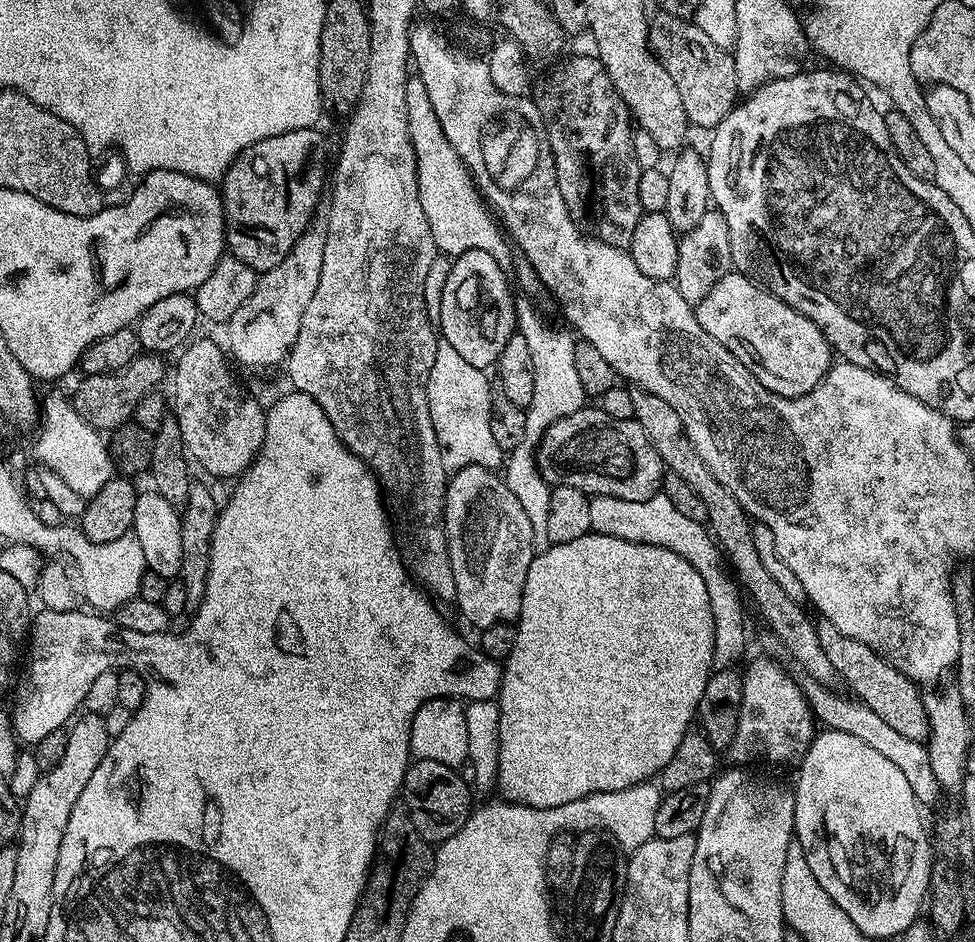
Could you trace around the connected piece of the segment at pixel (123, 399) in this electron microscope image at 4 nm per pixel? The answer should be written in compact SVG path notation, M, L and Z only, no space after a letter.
M141 354L134 357L120 372L103 372L93 376L84 376L77 386L76 393L70 396L71 404L92 428L101 434L110 434L116 428L129 423L136 415L138 402L146 394L161 387L160 379L164 376L164 364L159 355Z

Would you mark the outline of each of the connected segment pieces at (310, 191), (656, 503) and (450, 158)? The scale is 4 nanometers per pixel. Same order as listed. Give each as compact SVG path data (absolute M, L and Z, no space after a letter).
M316 126L299 128L254 142L254 146L243 148L226 170L220 188L220 197L224 199L224 242L231 256L246 262L258 274L278 266L290 254L290 246L298 242L316 215L320 195L323 192L325 195L330 180L330 156L328 160L328 140L318 129Z
M657 494L645 500L627 500L617 496L594 496L590 499L590 526L592 531L603 536L622 538L626 542L640 544L640 532L646 536L646 544L662 546L674 550L678 558L686 558L694 570L704 574L706 594L710 594L710 606L714 614L714 658L713 669L733 667L736 659L744 652L744 612L740 602L738 584L735 579L720 565L722 553L716 539L705 525L686 518L663 494Z
M418 78L409 79L406 86L406 118L410 124L410 142L414 146L416 155L416 169L418 170L418 198L422 198L422 210L426 213L426 222L430 222L430 234L436 243L437 253L449 258L461 256L466 250L486 250L498 266L506 270L514 264L514 248L509 237L502 231L497 217L490 211L485 199L480 195L472 182L468 168L460 161L454 146L442 134L442 126L438 122L438 114L434 114L434 106L430 106L430 94L426 94L426 86Z

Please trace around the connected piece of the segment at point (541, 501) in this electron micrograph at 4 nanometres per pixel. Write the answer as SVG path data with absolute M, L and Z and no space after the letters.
M520 298L516 300L516 332L526 338L526 343L530 346L530 356L534 362L534 398L524 409L526 434L522 442L518 442L518 446L514 446L514 450L507 453L502 479L506 486L510 486L510 494L518 498L522 510L526 510L526 518L530 518L533 545L543 550L549 547L546 521L550 514L552 488L544 481L536 464L536 447L540 445L540 439L546 434L546 430L554 426L554 422L585 407L586 397L574 367L576 340L571 331L559 332L554 325L548 324L547 318L530 301Z

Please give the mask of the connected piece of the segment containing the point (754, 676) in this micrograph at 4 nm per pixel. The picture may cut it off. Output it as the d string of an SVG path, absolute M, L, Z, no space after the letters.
M760 656L748 669L743 669L744 689L742 706L738 714L738 730L726 750L726 756L736 766L752 766L756 756L768 764L799 765L812 737L818 731L812 707L804 696L804 689L788 672L766 657Z

